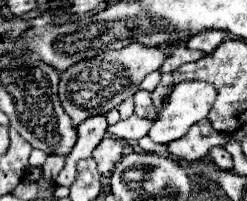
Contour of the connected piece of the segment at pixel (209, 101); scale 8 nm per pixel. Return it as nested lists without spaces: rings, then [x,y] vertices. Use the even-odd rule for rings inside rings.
[[[180,82],[170,94],[170,102],[162,108],[160,118],[152,124],[148,136],[154,144],[170,144],[182,138],[192,124],[204,120],[214,106],[216,88],[208,82]]]

